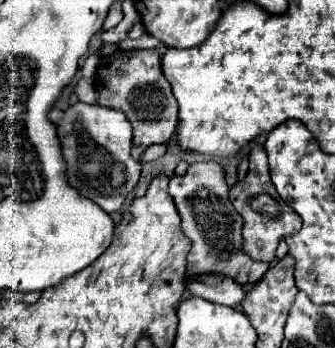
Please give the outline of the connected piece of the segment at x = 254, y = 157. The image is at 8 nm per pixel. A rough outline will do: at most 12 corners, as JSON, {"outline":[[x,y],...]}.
{"outline":[[263,147],[229,191],[243,215],[243,249],[273,261],[301,217],[277,195]]}

